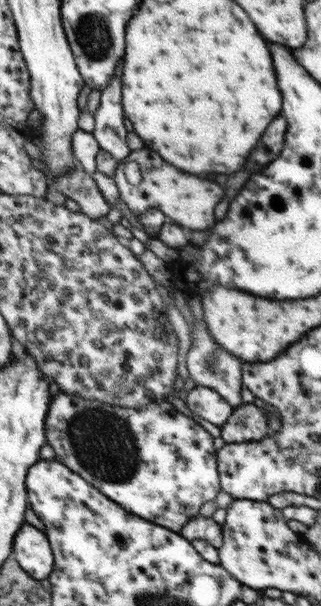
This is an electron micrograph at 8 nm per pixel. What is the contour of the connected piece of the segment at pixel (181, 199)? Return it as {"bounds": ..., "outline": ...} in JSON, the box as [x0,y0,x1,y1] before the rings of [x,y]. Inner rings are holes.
{"bounds":[113,149,224,229],"outline":[[[140,149],[139,151],[131,151],[130,155],[118,163],[113,179],[118,187],[121,200],[128,206],[128,210],[132,215],[142,216],[149,208],[158,209],[164,215],[172,217],[176,225],[180,227],[188,227],[188,229],[208,229],[214,225],[214,209],[220,203],[220,199],[224,197],[224,191],[220,189],[220,185],[200,179],[196,175],[184,173],[172,165],[168,165],[164,159],[160,159],[160,155],[156,155],[156,151],[150,149]],[[130,163],[136,163],[138,171],[140,171],[140,181],[134,185],[126,180],[126,167],[130,167]]]}

